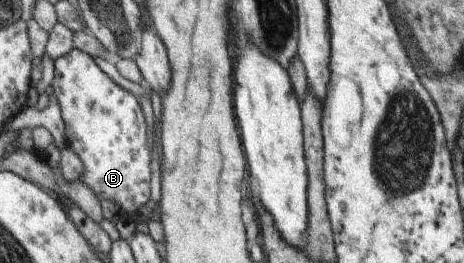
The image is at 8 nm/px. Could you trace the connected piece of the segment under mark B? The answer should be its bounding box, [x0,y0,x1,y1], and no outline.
[49,48,151,222]

